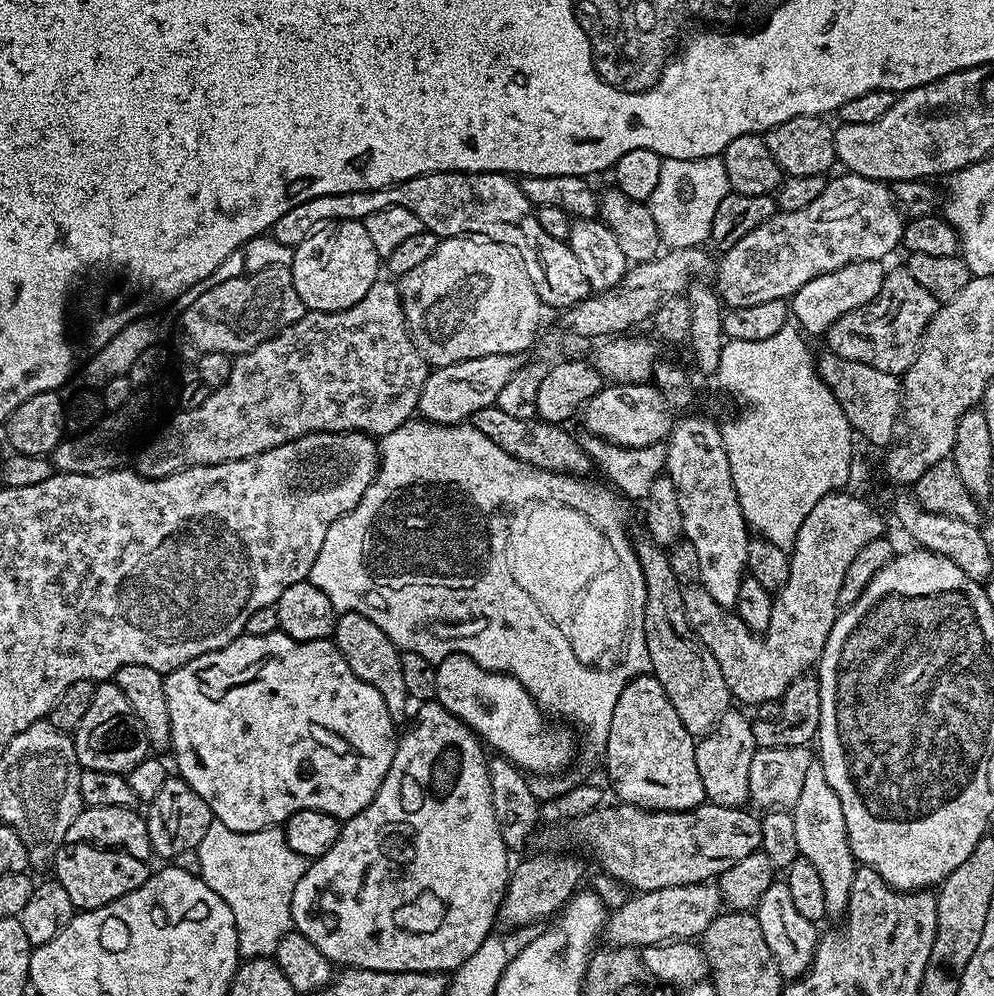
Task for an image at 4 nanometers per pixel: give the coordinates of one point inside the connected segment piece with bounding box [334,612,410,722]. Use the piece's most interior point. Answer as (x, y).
(368, 652)

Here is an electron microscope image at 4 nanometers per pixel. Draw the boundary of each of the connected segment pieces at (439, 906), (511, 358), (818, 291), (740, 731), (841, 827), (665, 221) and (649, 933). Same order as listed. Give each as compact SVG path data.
M424 702L419 705L416 712L416 721L408 733L399 737L394 762L390 762L390 770L370 806L366 806L357 816L351 816L343 821L340 837L326 854L322 854L317 860L311 861L306 874L294 886L294 898L292 899L292 922L295 931L300 932L333 965L347 966L349 968L365 968L375 972L443 972L451 974L463 969L466 958L474 954L482 946L484 940L489 939L492 923L497 923L500 915L500 903L504 897L504 891L508 885L510 875L510 863L508 856L510 849L504 844L502 834L498 830L498 822L494 818L494 802L490 790L490 778L488 777L488 760L485 745L479 736L467 728L462 721L450 710L446 710L441 704Z
M487 355L433 369L423 384L418 410L423 419L434 424L459 424L471 419L480 409L493 407L510 378L526 362L525 355Z
M879 260L850 262L838 270L830 270L830 274L818 274L818 278L810 278L810 282L806 282L806 286L802 286L802 290L790 298L790 312L795 323L809 337L823 337L828 328L834 326L838 318L842 318L842 314L850 314L850 310L858 310L876 297L878 290L882 290L886 275L884 266Z
M729 710L722 714L720 721L707 736L696 740L698 778L702 778L707 803L731 808L749 803L750 762L758 751L752 726L751 719L747 720L742 713Z
M814 762L810 770L806 770L802 794L798 794L798 802L791 809L791 813L794 818L794 831L798 837L798 850L801 856L814 865L814 870L818 870L822 878L828 916L843 917L848 911L850 886L854 882L858 861L853 856L848 841L846 818L842 818L842 802L838 802L838 794L834 794L830 782L826 782L826 770L819 762Z
M720 156L693 160L662 159L662 174L652 199L647 201L661 245L668 248L698 248L708 240L718 202L728 196L726 166Z
M715 883L683 884L653 892L632 894L606 920L606 940L617 948L643 949L674 940L691 941L703 937L704 931L722 911L720 890Z

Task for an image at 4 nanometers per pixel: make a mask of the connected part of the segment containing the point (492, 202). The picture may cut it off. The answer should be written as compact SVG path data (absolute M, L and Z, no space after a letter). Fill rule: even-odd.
M431 172L418 178L410 178L401 184L394 184L391 188L379 188L376 192L351 192L350 194L330 194L322 198L310 198L294 210L286 210L282 218L273 224L270 235L290 246L295 250L304 239L312 232L316 231L321 224L327 224L333 220L362 220L374 210L386 210L386 206L406 206L410 214L418 214L418 218L423 222L427 231L433 232L437 238L447 238L449 236L467 236L468 233L486 234L514 250L522 258L526 266L526 274L530 274L530 282L534 282L534 290L538 290L538 298L541 305L559 310L567 310L582 302L590 295L590 289L586 282L586 273L582 271L582 265L578 263L578 258L574 258L574 250L565 241L558 238L550 238L542 226L538 226L538 218L533 214L534 206L522 194L519 183L511 175L503 172Z

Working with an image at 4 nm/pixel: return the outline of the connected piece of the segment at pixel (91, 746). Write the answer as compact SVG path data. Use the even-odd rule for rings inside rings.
M114 682L96 684L94 698L90 698L90 706L78 722L74 733L76 742L76 761L81 769L110 770L111 772L132 772L138 762L149 759L150 745L142 722L130 710L130 702L126 702L126 694L118 690Z

